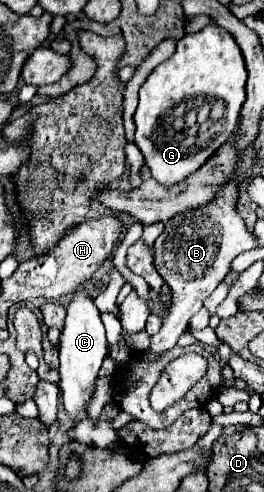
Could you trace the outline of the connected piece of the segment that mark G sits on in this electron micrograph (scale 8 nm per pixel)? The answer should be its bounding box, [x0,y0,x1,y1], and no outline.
[135,26,247,186]

